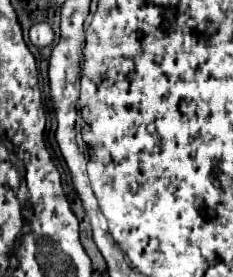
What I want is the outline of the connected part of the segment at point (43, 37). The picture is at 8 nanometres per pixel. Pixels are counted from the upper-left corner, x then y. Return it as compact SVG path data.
M42 22L42 24L34 24L34 26L30 28L30 42L32 42L36 48L44 48L44 46L48 46L52 40L54 40L54 32L52 32L50 24Z

